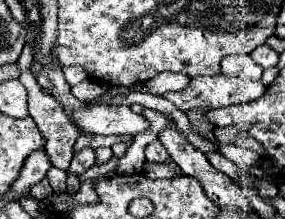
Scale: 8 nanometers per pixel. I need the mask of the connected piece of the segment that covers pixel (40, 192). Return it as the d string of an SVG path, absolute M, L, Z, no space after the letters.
M43 178L39 184L35 184L35 188L31 188L31 196L37 198L37 200L45 200L51 194L53 194L53 190L51 190L47 178Z

